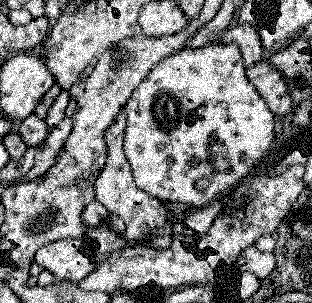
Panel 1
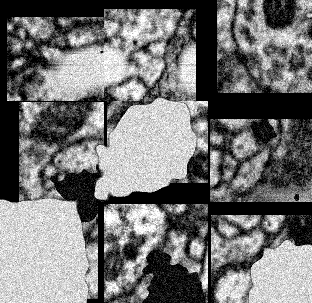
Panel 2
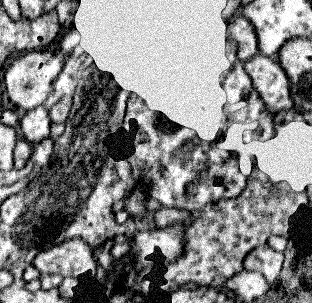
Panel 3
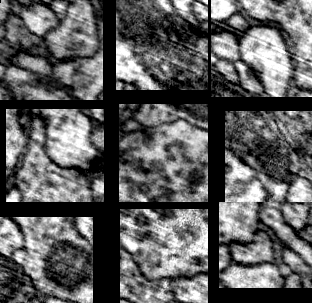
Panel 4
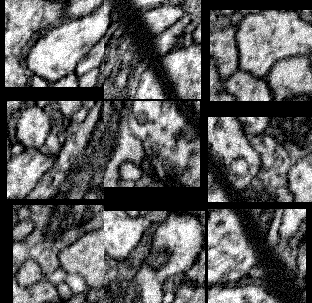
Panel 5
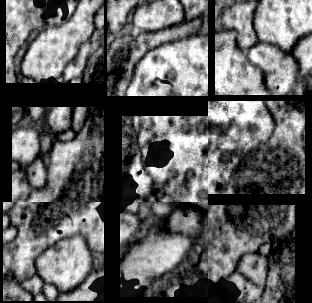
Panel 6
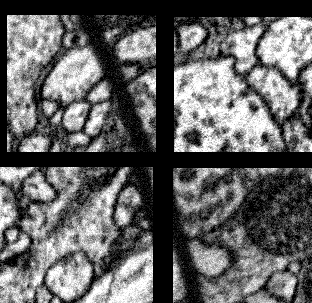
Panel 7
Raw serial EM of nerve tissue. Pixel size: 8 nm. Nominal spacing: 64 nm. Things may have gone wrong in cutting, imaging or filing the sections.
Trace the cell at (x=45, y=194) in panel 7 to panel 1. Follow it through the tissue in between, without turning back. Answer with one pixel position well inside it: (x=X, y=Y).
(x=17, y=148)

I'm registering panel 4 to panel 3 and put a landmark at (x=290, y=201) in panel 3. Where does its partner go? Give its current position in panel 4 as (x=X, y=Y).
(x=57, y=278)

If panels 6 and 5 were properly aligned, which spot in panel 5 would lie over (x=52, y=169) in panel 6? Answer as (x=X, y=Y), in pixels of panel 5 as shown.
(x=65, y=149)

